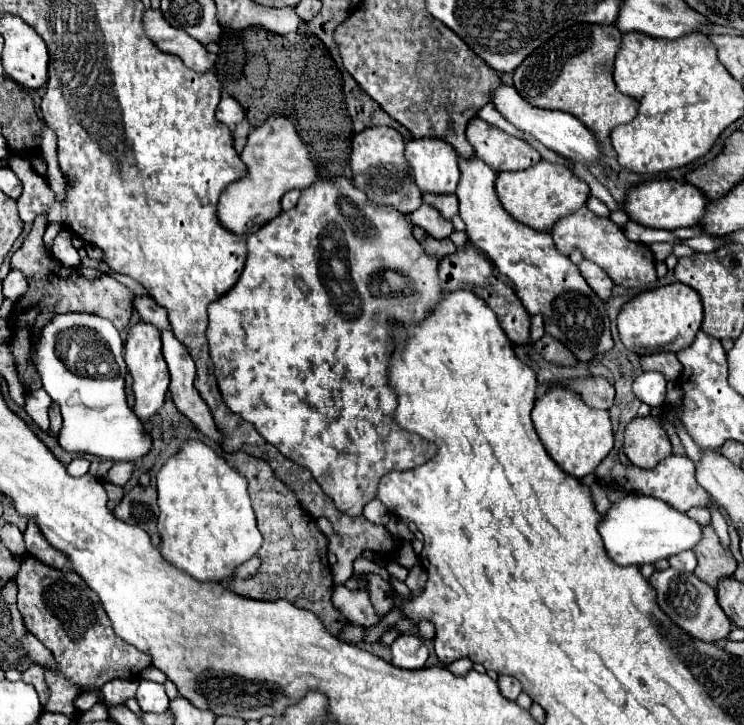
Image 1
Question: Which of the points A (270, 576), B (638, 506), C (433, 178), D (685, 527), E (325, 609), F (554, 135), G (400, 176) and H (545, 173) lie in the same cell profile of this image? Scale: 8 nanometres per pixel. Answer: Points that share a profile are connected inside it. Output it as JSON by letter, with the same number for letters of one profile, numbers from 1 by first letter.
{"A":1,"B":2,"C":3,"D":2,"E":1,"F":4,"G":5,"H":6}

